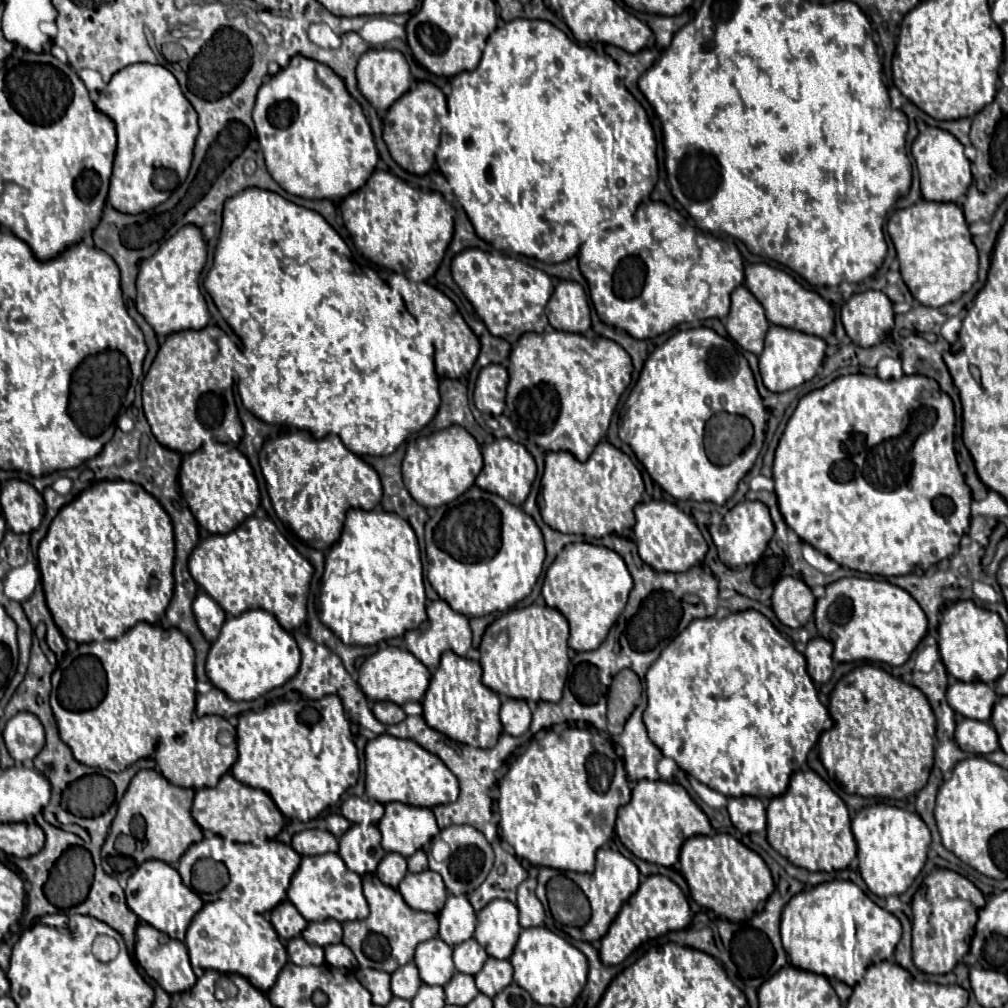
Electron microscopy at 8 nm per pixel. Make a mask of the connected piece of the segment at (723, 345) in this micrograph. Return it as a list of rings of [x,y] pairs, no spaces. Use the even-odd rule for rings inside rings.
[[[699,326],[675,332],[645,360],[641,376],[625,402],[619,438],[631,446],[649,476],[673,498],[725,504],[735,494],[739,480],[751,470],[763,446],[765,422],[767,410],[745,356],[731,340]],[[718,412],[747,416],[754,429],[751,448],[727,468],[715,468],[707,460],[703,445],[707,416]]]

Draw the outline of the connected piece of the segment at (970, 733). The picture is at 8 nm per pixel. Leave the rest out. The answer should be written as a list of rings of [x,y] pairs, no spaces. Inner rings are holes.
[[[961,718],[955,730],[955,742],[969,754],[989,754],[999,748],[995,728],[989,722]]]

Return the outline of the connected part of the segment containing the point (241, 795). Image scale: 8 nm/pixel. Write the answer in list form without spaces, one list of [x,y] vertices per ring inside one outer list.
[[[225,774],[215,788],[197,790],[191,814],[203,830],[209,830],[221,838],[229,838],[233,842],[251,842],[251,844],[275,838],[285,824],[283,814],[279,812],[279,808],[275,806],[275,802],[267,792],[245,786],[231,774]]]

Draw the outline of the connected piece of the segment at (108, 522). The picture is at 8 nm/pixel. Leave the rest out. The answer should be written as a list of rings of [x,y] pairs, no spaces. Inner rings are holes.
[[[101,480],[83,490],[53,518],[37,552],[45,600],[57,628],[81,644],[119,638],[141,620],[159,622],[173,596],[173,548],[171,518],[143,486],[127,480]]]

